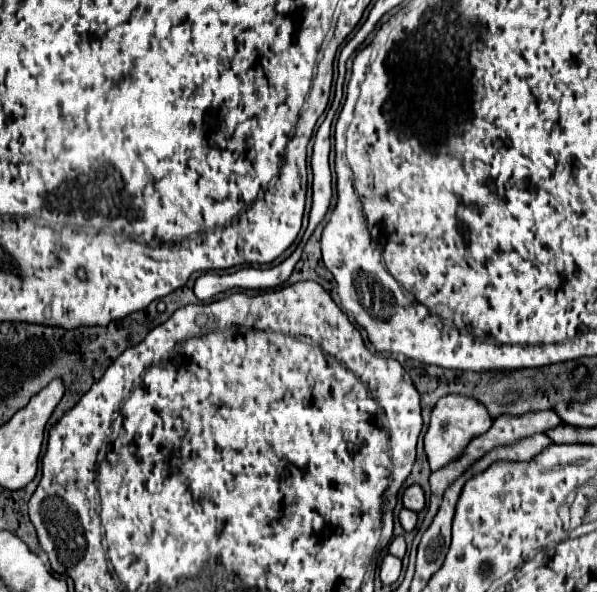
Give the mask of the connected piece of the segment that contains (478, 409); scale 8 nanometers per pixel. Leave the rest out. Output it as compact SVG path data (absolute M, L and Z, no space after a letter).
M445 395L437 401L437 405L431 411L431 421L429 421L429 429L425 433L425 453L431 465L431 471L441 469L443 465L447 465L449 461L453 461L455 457L461 455L461 451L467 447L467 443L485 433L491 427L491 417L485 409L483 403L479 403L473 397L465 397L465 395Z

